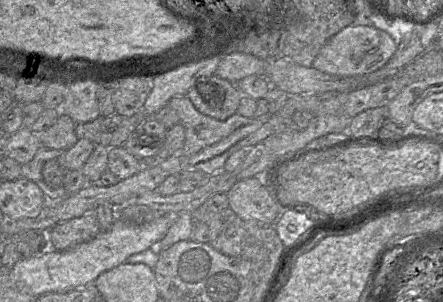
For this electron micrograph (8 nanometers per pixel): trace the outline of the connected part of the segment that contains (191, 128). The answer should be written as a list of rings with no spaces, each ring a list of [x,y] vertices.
[[[176,96],[167,105],[177,112],[179,123],[185,128],[185,143],[180,153],[186,156],[221,141],[252,121],[237,112],[224,121],[216,120],[199,112],[187,96]]]

